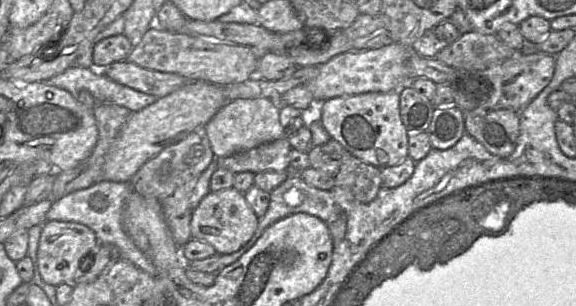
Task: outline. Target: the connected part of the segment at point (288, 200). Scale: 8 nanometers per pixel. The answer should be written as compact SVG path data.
M291 174L287 180L270 192L269 206L265 214L259 218L255 232L251 239L245 244L242 252L244 251L245 253L251 249L267 227L292 214L299 212L308 213L318 217L322 221L325 219L332 222L337 219L333 218L333 216L335 216L338 211L343 211L343 209L340 208L340 202L350 200L350 198L352 197L349 194L336 194L333 188L330 190L322 190L310 186L303 181L299 174Z

